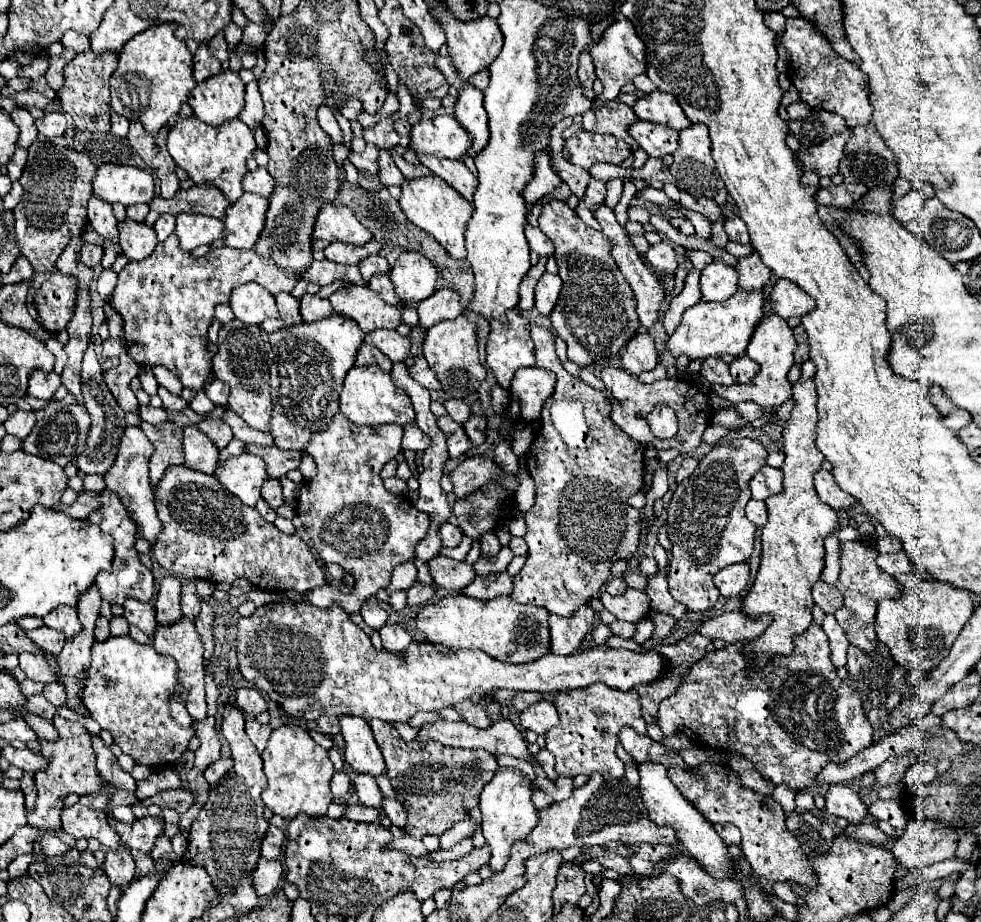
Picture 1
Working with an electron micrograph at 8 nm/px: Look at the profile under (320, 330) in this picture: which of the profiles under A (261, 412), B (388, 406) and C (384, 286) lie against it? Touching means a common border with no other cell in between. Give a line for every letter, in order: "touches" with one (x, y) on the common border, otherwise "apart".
A: touches (271, 408)
B: touches (342, 386)
C: apart

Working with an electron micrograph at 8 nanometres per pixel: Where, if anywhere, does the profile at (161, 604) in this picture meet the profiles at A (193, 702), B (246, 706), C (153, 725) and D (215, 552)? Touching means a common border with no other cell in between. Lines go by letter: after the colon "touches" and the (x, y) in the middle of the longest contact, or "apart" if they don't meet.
A: touches (171, 623)
B: apart
C: apart
D: touches (175, 576)

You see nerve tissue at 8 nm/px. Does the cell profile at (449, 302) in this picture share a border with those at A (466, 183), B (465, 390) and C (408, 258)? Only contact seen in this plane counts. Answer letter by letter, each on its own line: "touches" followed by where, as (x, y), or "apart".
A: apart
B: touches (442, 320)
C: touches (428, 296)

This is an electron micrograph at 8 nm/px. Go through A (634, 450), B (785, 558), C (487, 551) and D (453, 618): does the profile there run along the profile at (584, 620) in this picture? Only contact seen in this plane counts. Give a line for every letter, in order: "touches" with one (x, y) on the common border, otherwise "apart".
A: touches (572, 614)
B: apart
C: apart
D: touches (549, 632)

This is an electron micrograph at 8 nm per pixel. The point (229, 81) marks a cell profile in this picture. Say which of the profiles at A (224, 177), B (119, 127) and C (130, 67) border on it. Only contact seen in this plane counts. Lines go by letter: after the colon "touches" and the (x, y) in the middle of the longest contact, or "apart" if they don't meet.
A: touches (213, 125)
B: apart
C: touches (190, 92)

